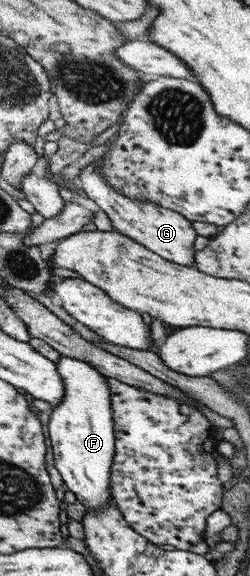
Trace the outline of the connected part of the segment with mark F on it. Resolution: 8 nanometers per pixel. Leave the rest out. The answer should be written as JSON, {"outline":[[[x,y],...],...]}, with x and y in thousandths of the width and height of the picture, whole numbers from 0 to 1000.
{"outline":[[[240,618],[224,628],[232,648],[256,658],[256,691],[240,701],[224,701],[196,714],[196,745],[184,757],[204,762],[200,780],[208,783],[212,802],[272,851],[296,856],[304,868],[328,872],[336,882],[360,885],[416,885],[432,882],[452,861],[440,851],[440,813],[456,802],[460,792],[460,750],[456,729],[448,729],[448,691],[432,677],[424,653],[408,653],[376,635],[352,628],[304,625],[272,618]]]}

